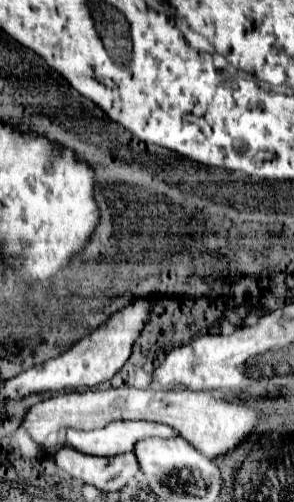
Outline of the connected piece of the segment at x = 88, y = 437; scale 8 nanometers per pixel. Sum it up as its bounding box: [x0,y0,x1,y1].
[66,421,178,457]

